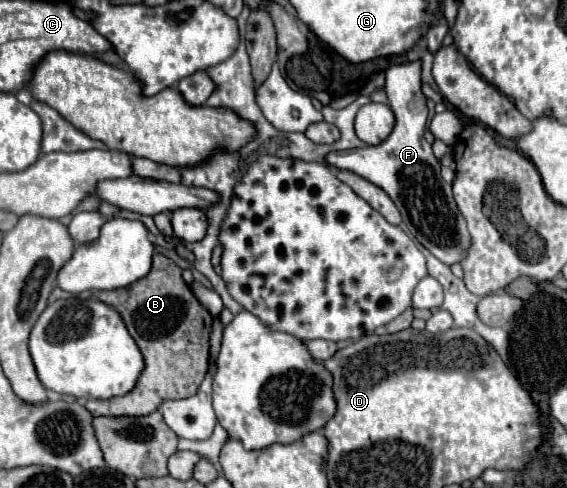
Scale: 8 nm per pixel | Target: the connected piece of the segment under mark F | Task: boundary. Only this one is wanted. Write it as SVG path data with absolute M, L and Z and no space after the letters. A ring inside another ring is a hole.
M408 62L388 68L384 90L396 116L392 134L378 146L332 152L326 156L326 160L338 170L350 170L380 186L400 210L402 222L410 230L410 234L414 234L416 240L438 260L452 266L460 264L466 258L468 248L472 246L472 238L466 228L466 220L452 198L450 184L446 184L440 176L440 162L436 160L432 146L424 140L428 106L420 84L420 62Z

